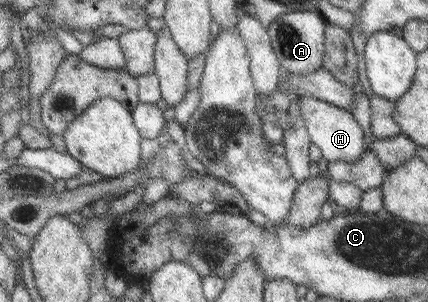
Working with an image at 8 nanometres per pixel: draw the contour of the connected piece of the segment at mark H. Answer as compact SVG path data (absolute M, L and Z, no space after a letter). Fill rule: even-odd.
M297 97L299 102L299 112L305 124L305 130L310 144L319 149L323 160L329 162L356 162L360 155L365 152L366 146L363 142L363 132L361 127L353 119L353 114L337 108L329 103L321 102L313 97Z

